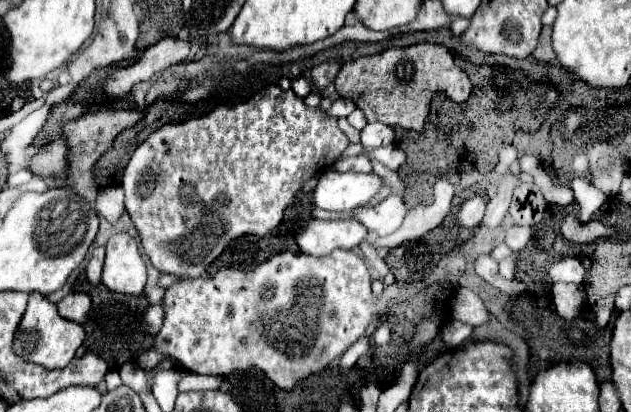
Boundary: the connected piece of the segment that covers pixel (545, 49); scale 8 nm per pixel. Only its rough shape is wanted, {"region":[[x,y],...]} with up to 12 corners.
{"region":[[543,27],[533,57],[551,61],[557,57],[551,47],[551,27]]}

